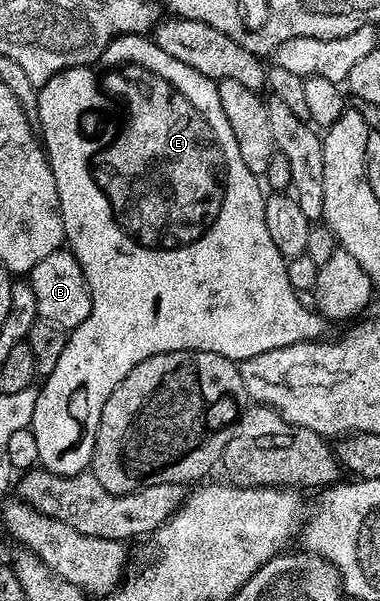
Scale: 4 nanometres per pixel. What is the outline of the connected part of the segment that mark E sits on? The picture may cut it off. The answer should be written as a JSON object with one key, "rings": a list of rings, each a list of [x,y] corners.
{"rings":[[[144,34],[117,36],[94,63],[67,68],[65,72],[54,74],[54,78],[39,85],[36,120],[38,136],[48,154],[48,165],[52,167],[54,182],[58,186],[64,238],[74,258],[78,258],[78,266],[82,266],[82,274],[86,278],[92,299],[86,322],[68,332],[66,350],[62,350],[58,357],[58,366],[54,366],[51,374],[43,377],[41,384],[44,385],[39,385],[36,393],[30,427],[34,442],[38,442],[39,467],[45,472],[73,476],[91,465],[106,398],[114,394],[118,382],[122,382],[122,378],[126,378],[126,374],[130,374],[130,370],[134,370],[138,362],[146,362],[146,358],[154,358],[154,354],[209,352],[239,362],[258,354],[266,354],[270,350],[278,350],[282,346],[301,344],[303,340],[318,340],[325,335],[324,317],[319,312],[302,306],[295,290],[290,286],[286,258],[274,246],[267,230],[265,189],[258,177],[250,174],[246,162],[242,162],[242,153],[238,150],[238,142],[234,142],[234,130],[230,130],[230,122],[226,122],[216,86],[217,81],[198,74],[198,70],[186,66],[186,62],[178,62],[178,58],[170,58],[166,50],[156,45],[155,39]]]}

